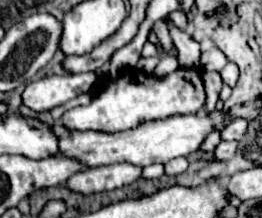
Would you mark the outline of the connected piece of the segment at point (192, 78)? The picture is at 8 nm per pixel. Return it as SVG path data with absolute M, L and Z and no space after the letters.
M176 68L168 76L152 76L144 72L122 74L116 80L108 82L106 88L88 104L76 106L62 114L62 126L70 130L96 130L96 132L122 132L136 128L148 120L160 120L176 114L196 114L204 108L206 94L202 82L202 68Z

